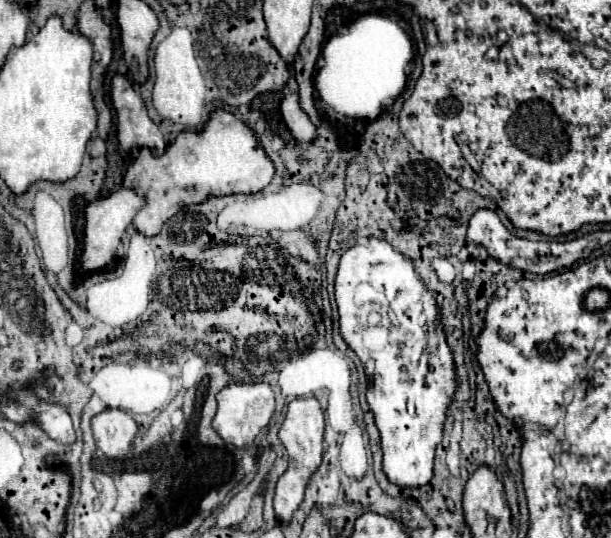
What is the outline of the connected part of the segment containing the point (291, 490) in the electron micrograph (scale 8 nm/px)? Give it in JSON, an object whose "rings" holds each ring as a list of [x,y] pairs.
{"rings":[[[295,399],[287,407],[287,417],[279,429],[279,439],[283,441],[285,449],[289,451],[291,463],[289,469],[279,477],[275,487],[275,511],[283,521],[289,521],[291,515],[299,509],[305,499],[305,489],[309,485],[311,475],[319,469],[323,461],[323,409],[317,399]]]}

